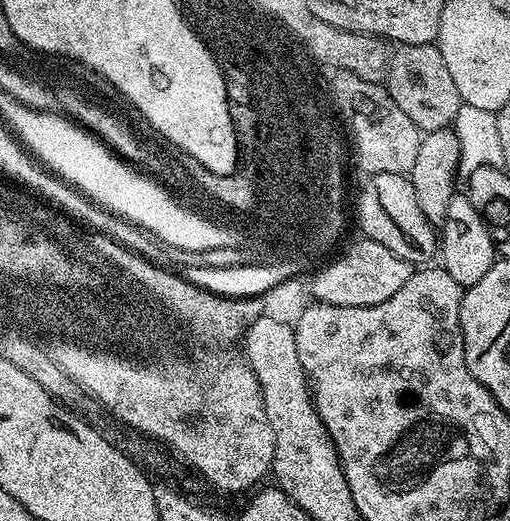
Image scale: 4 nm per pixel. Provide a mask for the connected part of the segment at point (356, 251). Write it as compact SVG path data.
M360 239L349 253L342 254L337 261L329 263L328 269L322 270L316 278L311 278L311 296L316 301L338 307L366 307L374 303L386 303L390 295L405 285L413 271L414 266L410 262L398 259L398 255L382 247L382 243Z

